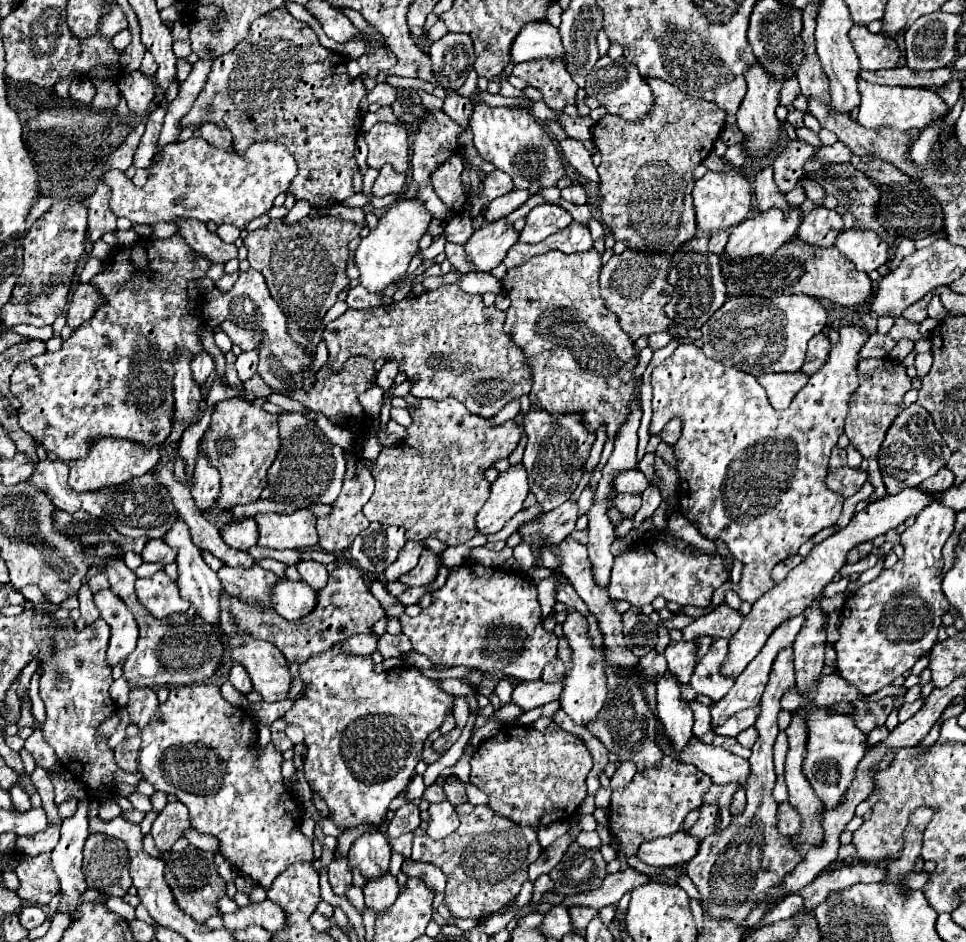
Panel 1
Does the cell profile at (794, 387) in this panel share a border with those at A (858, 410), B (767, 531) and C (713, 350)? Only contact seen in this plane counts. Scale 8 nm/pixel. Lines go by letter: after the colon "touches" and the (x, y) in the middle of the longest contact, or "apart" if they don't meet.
A: apart
B: touches (769, 400)
C: touches (778, 372)

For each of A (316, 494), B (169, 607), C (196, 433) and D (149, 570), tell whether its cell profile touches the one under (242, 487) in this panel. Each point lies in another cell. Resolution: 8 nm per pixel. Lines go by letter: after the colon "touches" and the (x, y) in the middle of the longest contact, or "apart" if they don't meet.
A: touches (277, 451)
B: apart
C: touches (205, 430)
D: apart

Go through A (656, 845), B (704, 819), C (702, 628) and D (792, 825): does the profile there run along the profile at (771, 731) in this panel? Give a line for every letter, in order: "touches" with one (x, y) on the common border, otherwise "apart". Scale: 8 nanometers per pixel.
A: touches (696, 853)
B: touches (718, 831)
C: apart
D: touches (777, 826)

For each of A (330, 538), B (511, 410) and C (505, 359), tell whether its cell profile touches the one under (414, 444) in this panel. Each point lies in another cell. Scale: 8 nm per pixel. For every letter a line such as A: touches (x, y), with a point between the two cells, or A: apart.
A: touches (369, 498)
B: touches (502, 423)
C: touches (460, 402)

